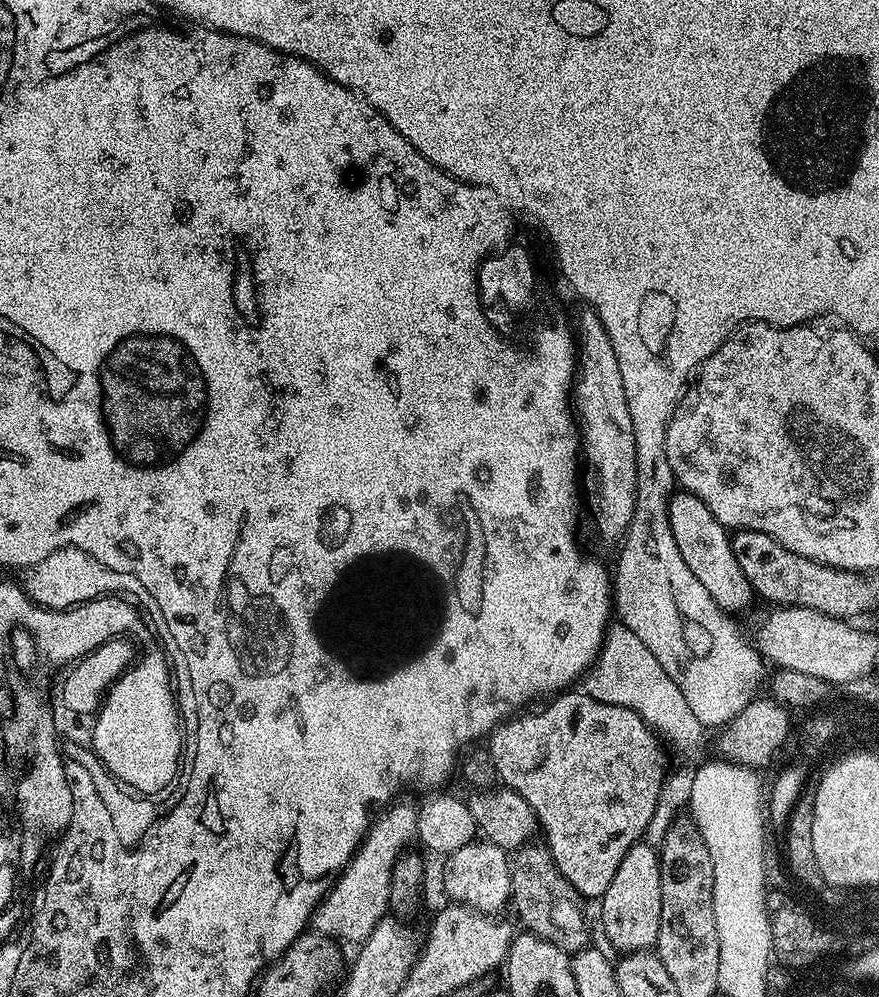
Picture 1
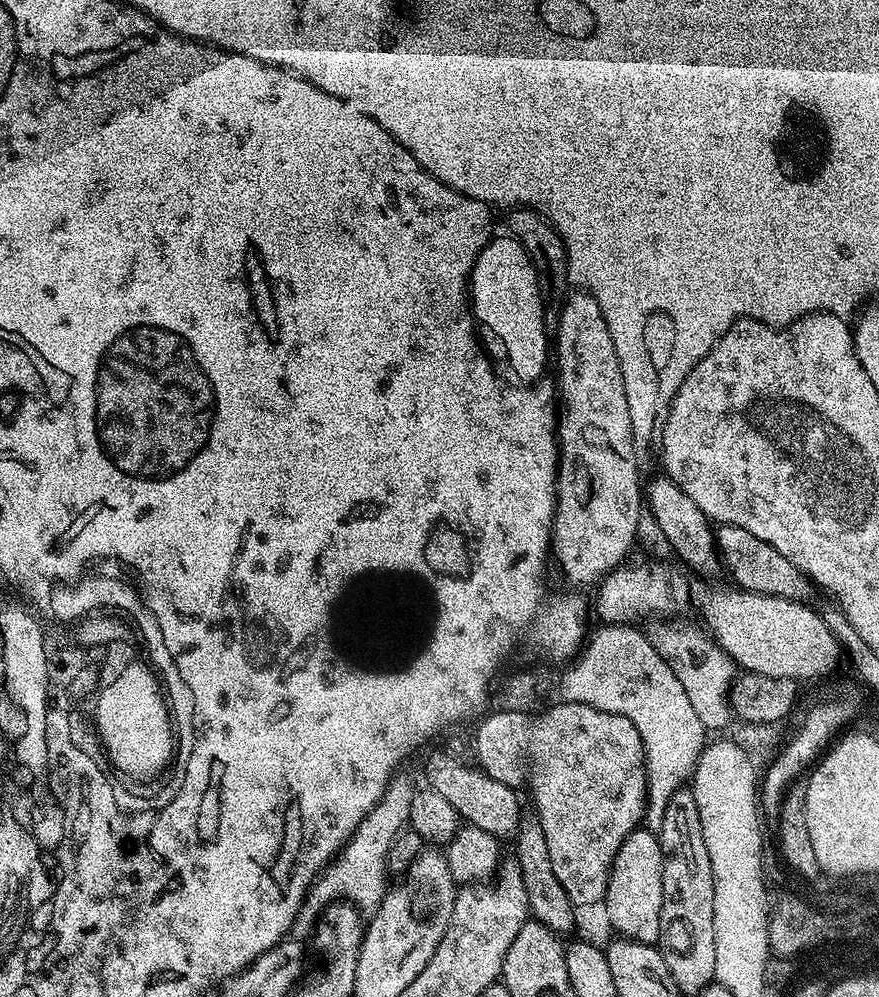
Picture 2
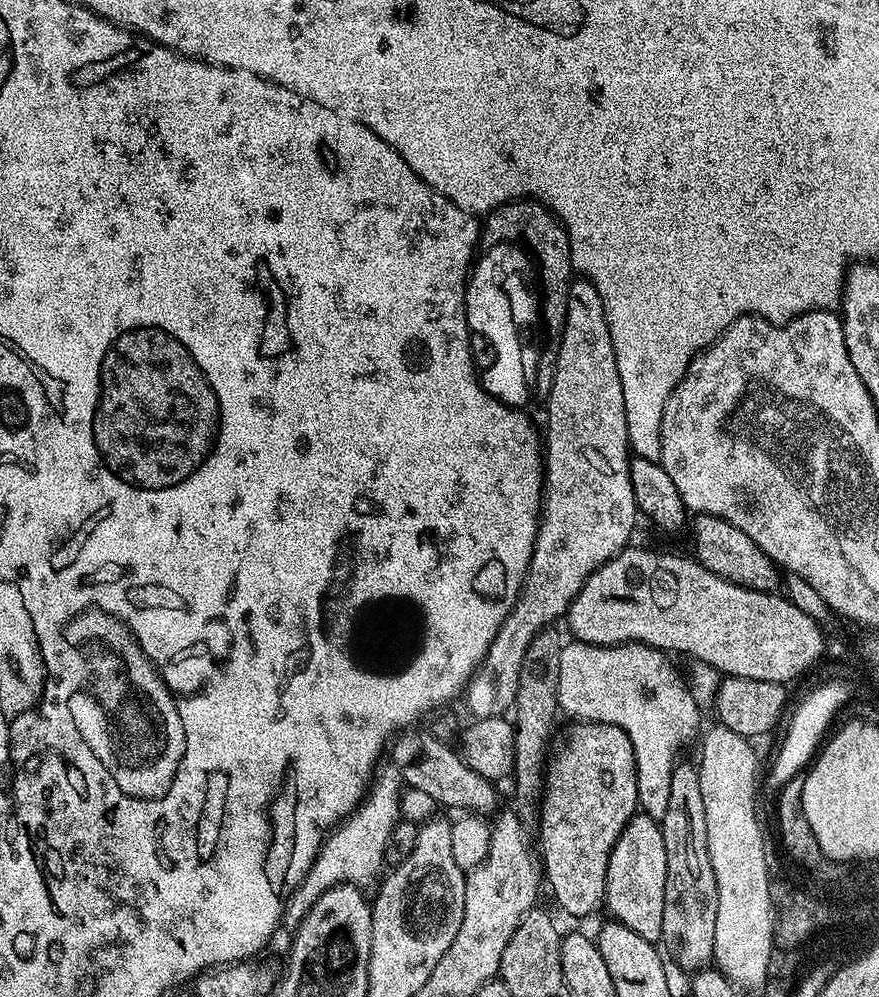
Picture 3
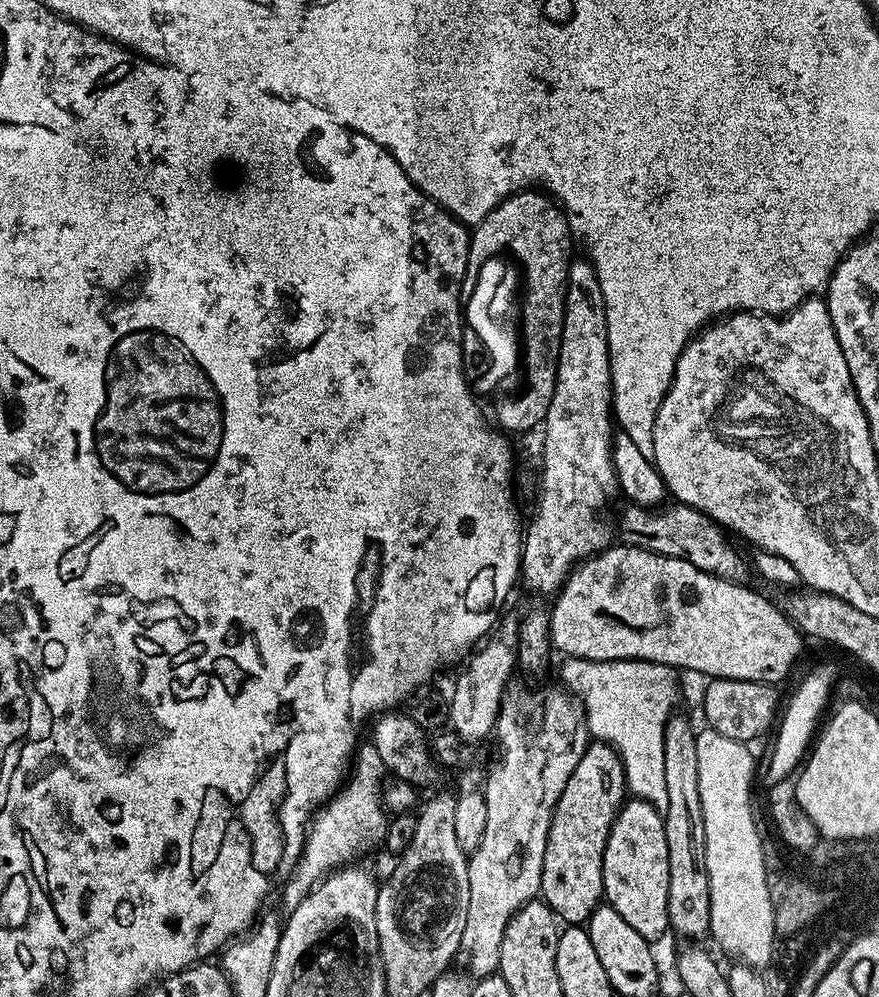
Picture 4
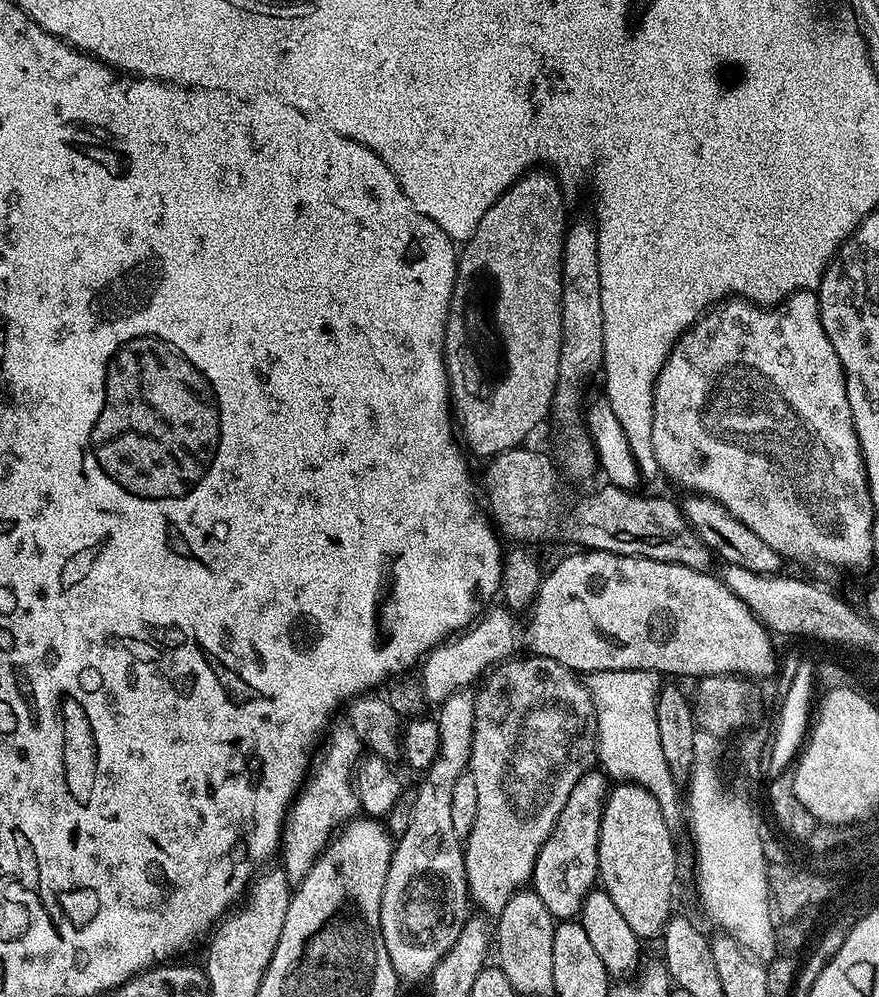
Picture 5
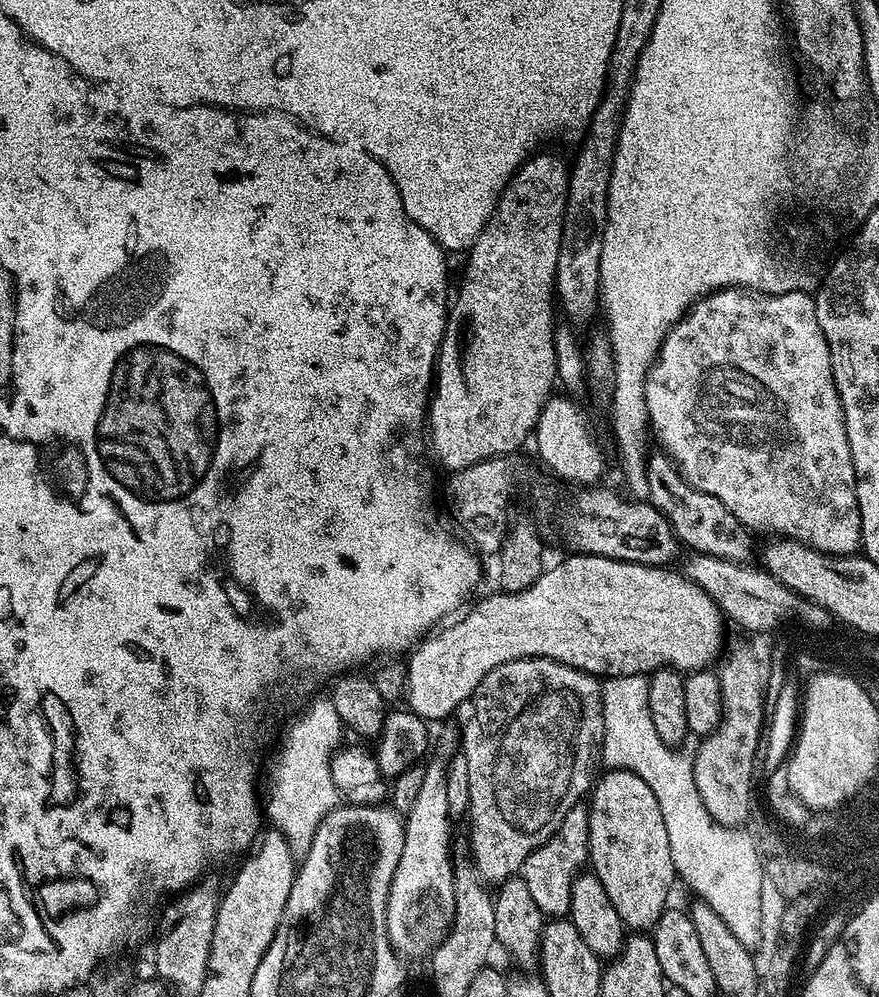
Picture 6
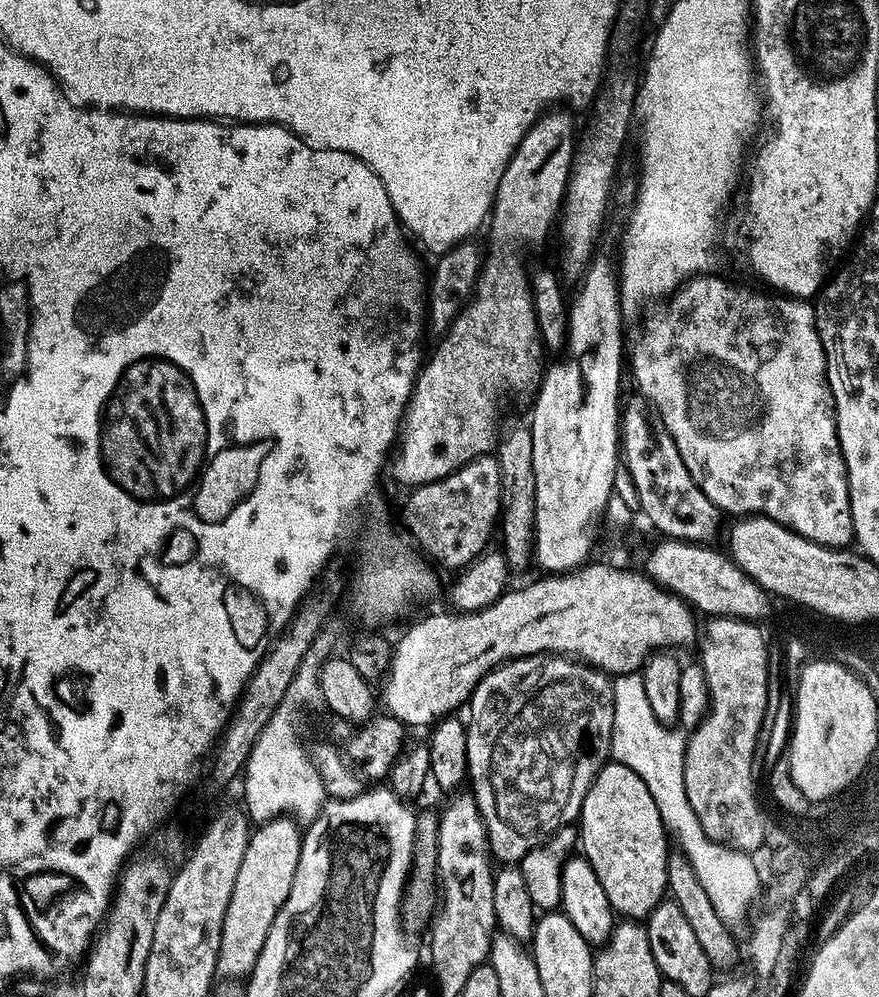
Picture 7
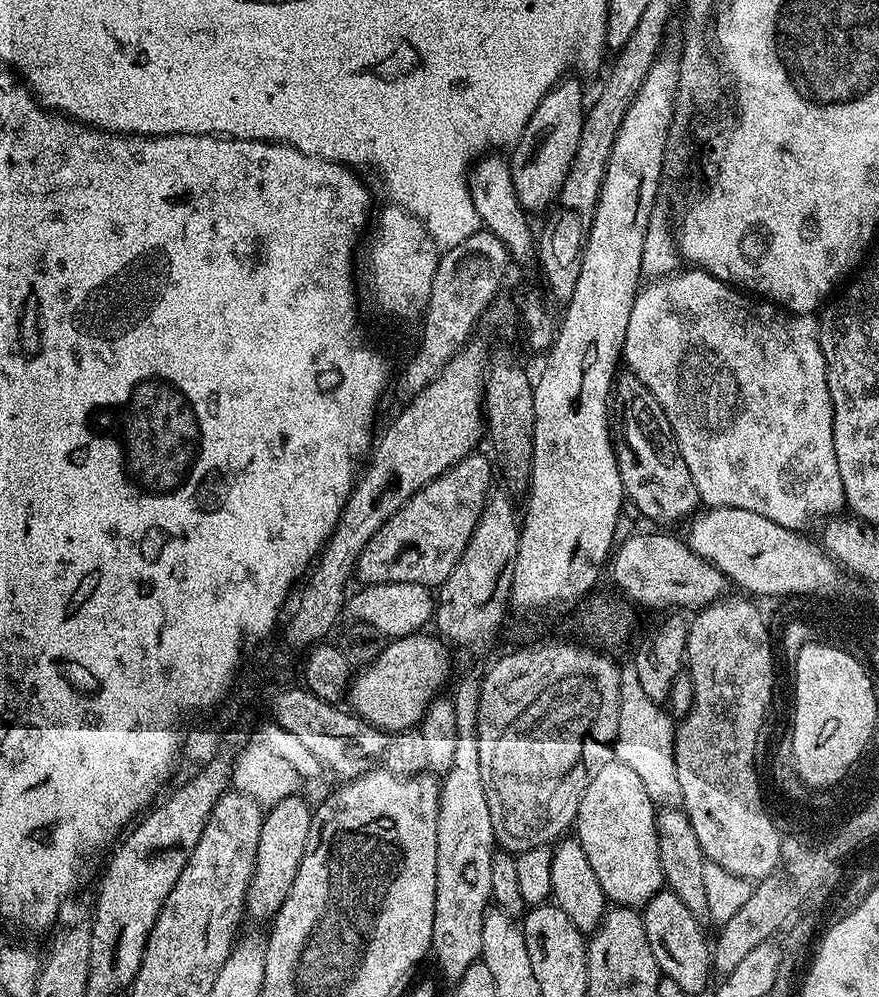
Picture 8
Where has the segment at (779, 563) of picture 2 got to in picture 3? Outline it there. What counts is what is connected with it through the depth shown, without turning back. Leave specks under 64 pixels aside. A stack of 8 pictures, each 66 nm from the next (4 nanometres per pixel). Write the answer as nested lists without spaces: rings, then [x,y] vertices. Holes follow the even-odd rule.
[[[708,512],[693,515],[690,520],[692,528],[692,548],[694,559],[715,576],[721,576],[732,584],[749,588],[755,592],[775,593],[782,584],[781,569],[764,553],[762,546],[750,538],[750,534],[742,534],[738,526],[726,522],[726,518],[712,516]]]

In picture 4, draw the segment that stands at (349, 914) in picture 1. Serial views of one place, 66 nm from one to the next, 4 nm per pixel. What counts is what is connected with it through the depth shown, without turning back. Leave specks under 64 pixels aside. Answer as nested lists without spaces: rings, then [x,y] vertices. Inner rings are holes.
[[[370,742],[361,743],[354,753],[354,767],[340,791],[313,815],[304,838],[300,860],[279,889],[279,911],[285,917],[298,910],[302,898],[309,896],[325,876],[359,861],[356,859],[363,852],[370,851],[375,844],[379,845],[383,841],[390,819],[382,795],[385,783],[386,769],[378,750]]]

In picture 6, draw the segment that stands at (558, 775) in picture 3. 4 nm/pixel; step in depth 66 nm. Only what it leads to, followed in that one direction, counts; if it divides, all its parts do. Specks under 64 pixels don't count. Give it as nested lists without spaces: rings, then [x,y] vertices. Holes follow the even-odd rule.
[[[583,803],[575,806],[562,818],[562,822],[554,830],[554,834],[538,850],[526,858],[522,869],[522,879],[526,882],[526,890],[530,890],[530,898],[538,902],[538,908],[548,918],[564,918],[572,910],[572,888],[576,885],[577,876],[585,871],[589,863],[588,843],[590,842],[589,809]]]

